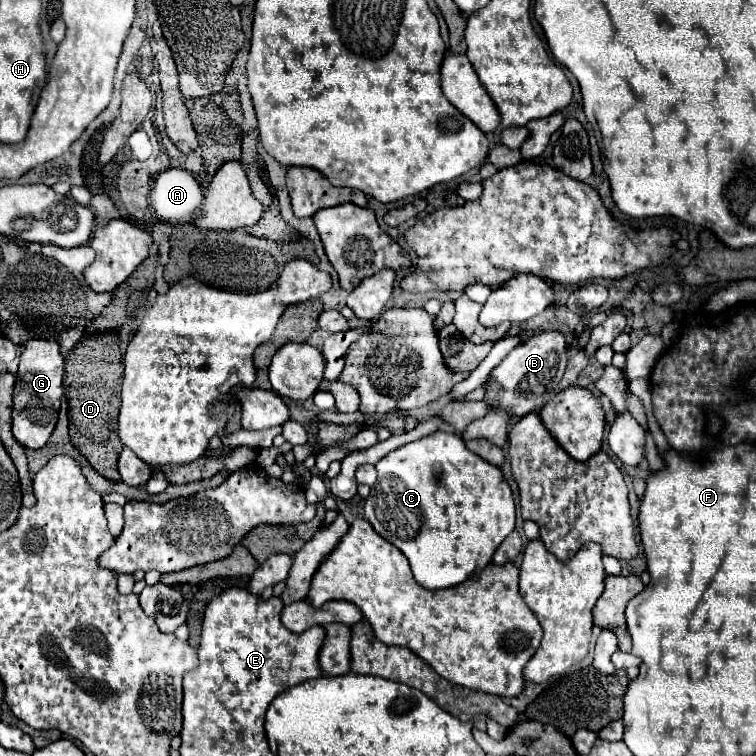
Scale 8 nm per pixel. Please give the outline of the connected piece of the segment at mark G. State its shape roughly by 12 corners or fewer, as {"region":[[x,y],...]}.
{"region":[[55,340],[25,342],[13,390],[15,440],[43,448],[57,424]]}

